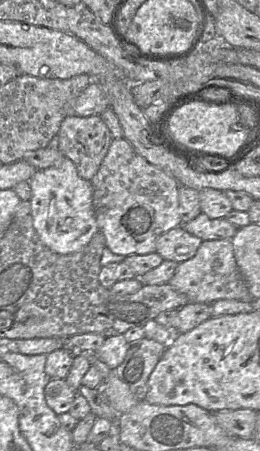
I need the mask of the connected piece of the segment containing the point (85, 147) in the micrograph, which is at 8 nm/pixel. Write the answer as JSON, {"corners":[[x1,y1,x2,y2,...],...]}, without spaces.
{"corners":[[67,115,57,136,62,155,73,162,81,178,91,181,113,140,101,117]]}

